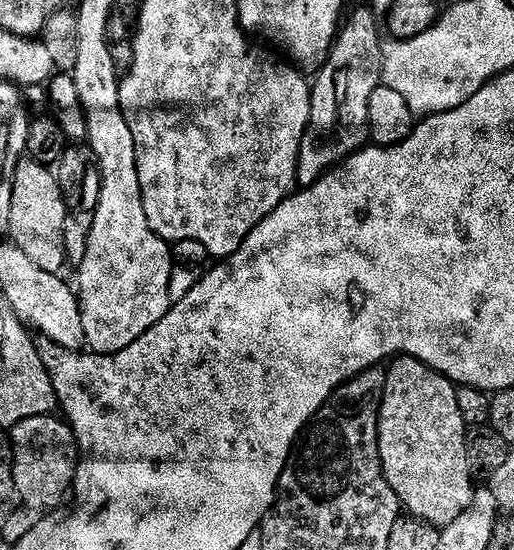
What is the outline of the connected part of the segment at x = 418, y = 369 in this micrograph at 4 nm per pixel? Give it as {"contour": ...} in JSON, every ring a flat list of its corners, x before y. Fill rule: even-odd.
{"contour":[[413,356,396,357,387,368,387,382,377,421,381,468,385,471,391,490,395,490,402,509,408,515,427,522,438,530,453,522,467,506,471,505,475,491,475,480,467,462,465,445,467,426,463,422,463,414,459,414,457,390,458,385,442,372,436,372,431,366,419,362]]}

